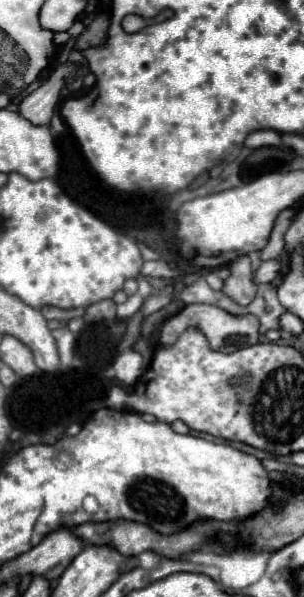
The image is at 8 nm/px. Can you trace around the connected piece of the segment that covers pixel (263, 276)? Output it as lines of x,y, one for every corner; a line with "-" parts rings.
271,259
271,261
265,261
265,263
257,269
257,273
253,275
253,279
255,279
257,285
259,285
259,283
269,283
269,281
273,281
275,277
279,277
279,273
281,273
281,259

